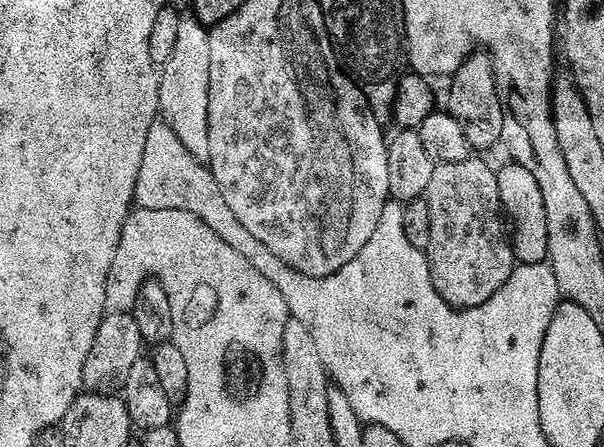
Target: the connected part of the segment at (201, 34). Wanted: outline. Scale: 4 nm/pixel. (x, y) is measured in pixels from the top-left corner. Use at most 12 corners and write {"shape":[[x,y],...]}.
{"shape":[[180,19],[159,115],[209,161],[210,31]]}

